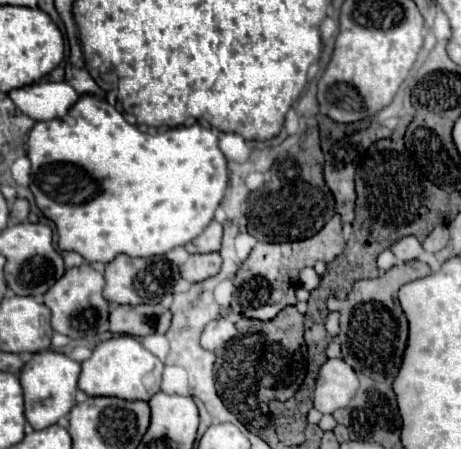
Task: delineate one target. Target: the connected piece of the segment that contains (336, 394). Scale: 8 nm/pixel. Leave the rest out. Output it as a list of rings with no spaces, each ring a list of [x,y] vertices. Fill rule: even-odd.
[[[326,360],[316,378],[314,408],[322,414],[332,414],[348,406],[352,394],[356,394],[356,386],[356,372],[344,360]]]

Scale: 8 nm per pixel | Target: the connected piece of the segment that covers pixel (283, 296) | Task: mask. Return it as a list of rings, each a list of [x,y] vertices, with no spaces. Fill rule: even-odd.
[[[336,214],[324,230],[314,234],[312,238],[298,240],[298,242],[286,242],[286,244],[274,244],[274,242],[258,242],[250,256],[242,262],[234,286],[236,286],[236,304],[234,310],[236,314],[244,318],[256,318],[256,320],[272,320],[284,306],[296,304],[296,288],[298,288],[298,272],[306,266],[314,266],[316,260],[322,262],[332,262],[342,250],[344,250],[344,240],[342,240],[342,224],[340,216]]]

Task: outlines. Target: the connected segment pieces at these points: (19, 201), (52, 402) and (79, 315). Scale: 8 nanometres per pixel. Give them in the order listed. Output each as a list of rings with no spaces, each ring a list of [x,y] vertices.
[[[16,198],[16,202],[12,204],[12,210],[10,210],[10,220],[12,220],[14,224],[18,224],[18,222],[26,222],[28,212],[30,212],[28,200],[24,200],[24,198]]]
[[[44,350],[36,352],[20,372],[20,384],[24,390],[24,416],[34,430],[44,430],[66,416],[76,404],[76,382],[80,364],[66,354]]]
[[[88,264],[70,268],[66,274],[44,294],[44,304],[52,312],[52,330],[70,338],[86,338],[104,334],[108,330],[108,302],[102,298],[104,276],[92,270]]]

